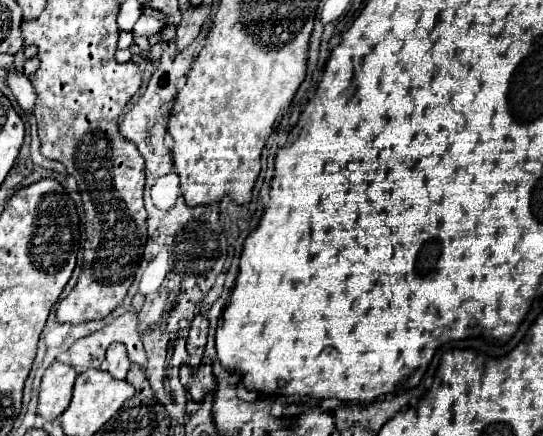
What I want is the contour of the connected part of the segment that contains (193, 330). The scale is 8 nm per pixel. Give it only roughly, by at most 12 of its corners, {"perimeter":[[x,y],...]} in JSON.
{"perimeter":[[196,314],[186,340],[188,364],[196,368],[202,360],[208,320]]}

